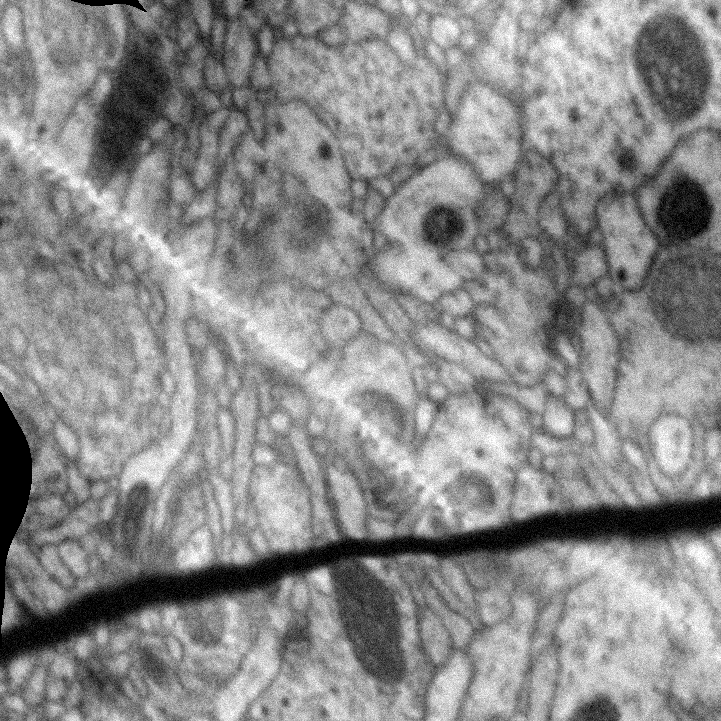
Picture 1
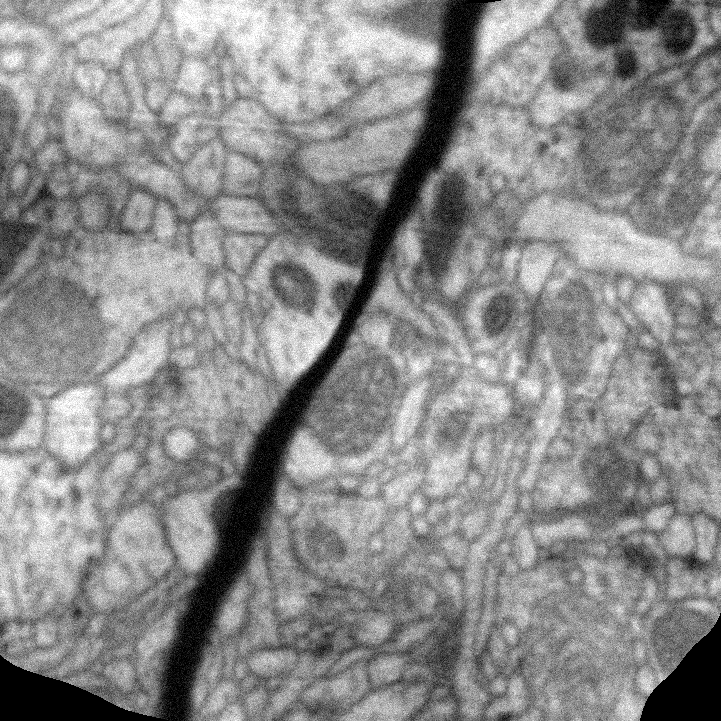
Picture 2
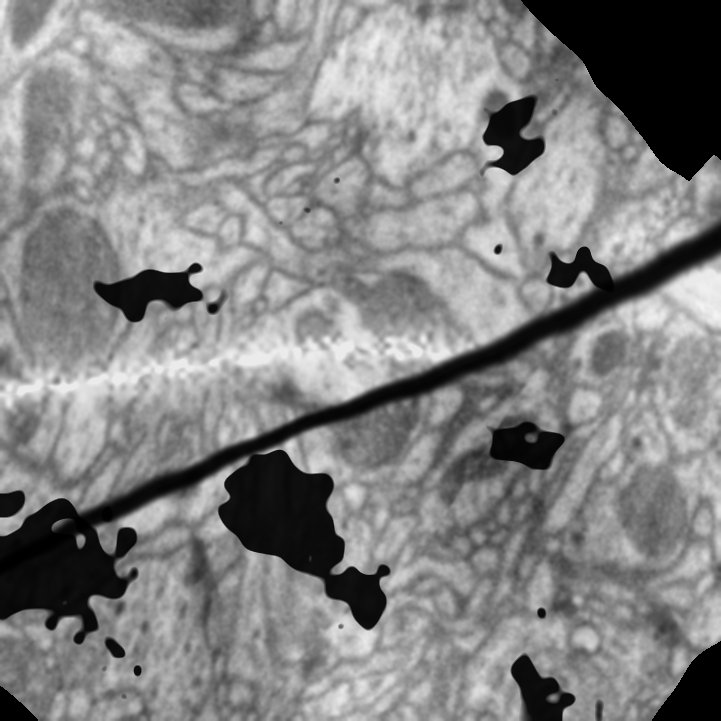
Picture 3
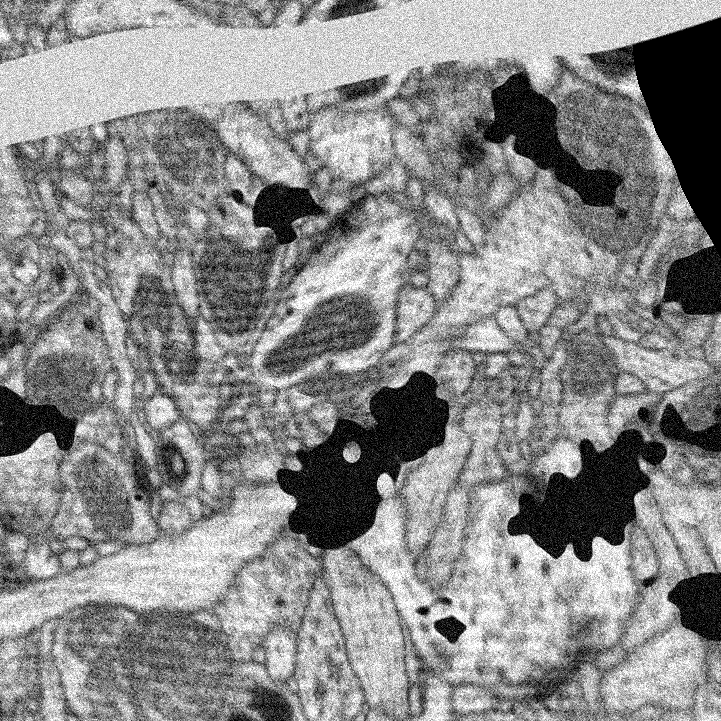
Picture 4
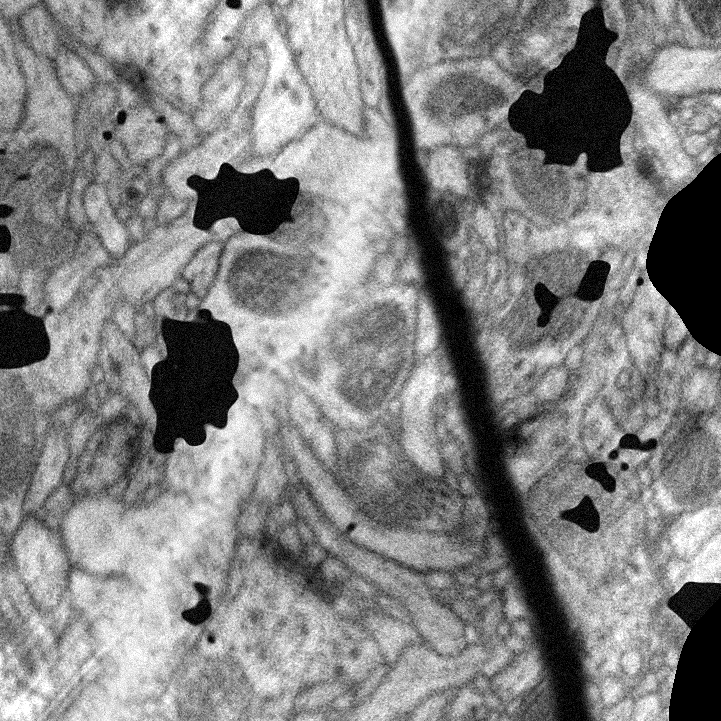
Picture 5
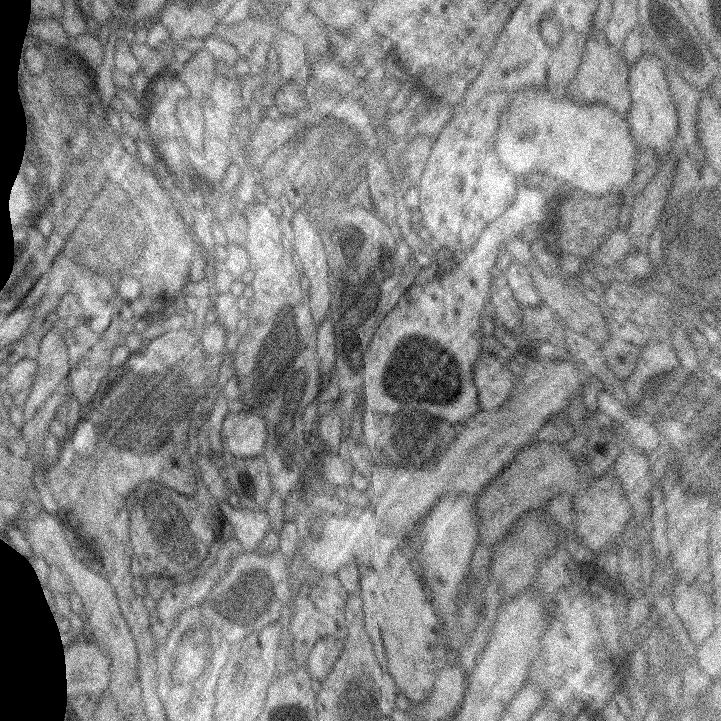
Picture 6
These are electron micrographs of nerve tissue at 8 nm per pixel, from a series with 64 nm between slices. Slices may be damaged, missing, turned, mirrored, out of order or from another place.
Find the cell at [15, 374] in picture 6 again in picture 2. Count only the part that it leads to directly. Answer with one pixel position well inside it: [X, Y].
[708, 531]

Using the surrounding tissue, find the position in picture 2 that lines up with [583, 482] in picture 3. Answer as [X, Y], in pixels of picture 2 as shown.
[537, 457]

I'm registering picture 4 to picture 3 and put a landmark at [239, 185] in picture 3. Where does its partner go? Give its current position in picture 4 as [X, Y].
[540, 353]

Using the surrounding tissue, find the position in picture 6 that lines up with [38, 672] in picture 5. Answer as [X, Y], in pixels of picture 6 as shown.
[650, 4]

